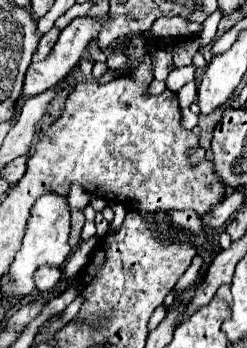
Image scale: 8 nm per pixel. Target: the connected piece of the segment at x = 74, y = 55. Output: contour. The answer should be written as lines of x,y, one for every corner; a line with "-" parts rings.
88,16
74,18
74,20
60,32
60,38
58,38
58,42
54,44
50,56
48,56
46,60
42,60
42,62
32,62
32,64
30,64
30,72
26,72
26,80
24,80
24,86
22,86
22,98
26,98
26,96
36,96
38,92
46,92
46,90
54,88
58,82
62,82
64,76
70,74
72,68
78,64
82,52
86,50
86,44
88,44
90,40
96,40
94,36
100,34
100,28
106,24
106,20
108,20
108,16
104,16
100,22
94,22
94,20
88,18

